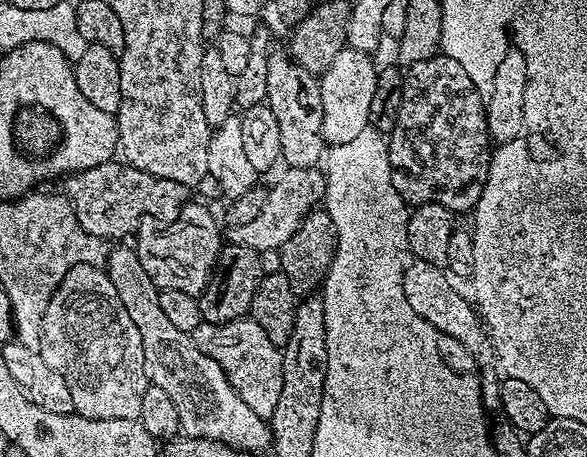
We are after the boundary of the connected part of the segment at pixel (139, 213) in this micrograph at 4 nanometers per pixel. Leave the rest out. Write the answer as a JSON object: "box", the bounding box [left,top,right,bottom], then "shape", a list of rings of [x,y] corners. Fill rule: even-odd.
{"box":[63,162,191,242],"shape":[[[124,162],[71,172],[64,177],[63,184],[63,194],[71,202],[81,229],[91,238],[105,242],[116,236],[132,237],[143,218],[172,218],[191,200],[190,185],[171,182],[171,178],[155,178],[155,174],[147,174]]]}

